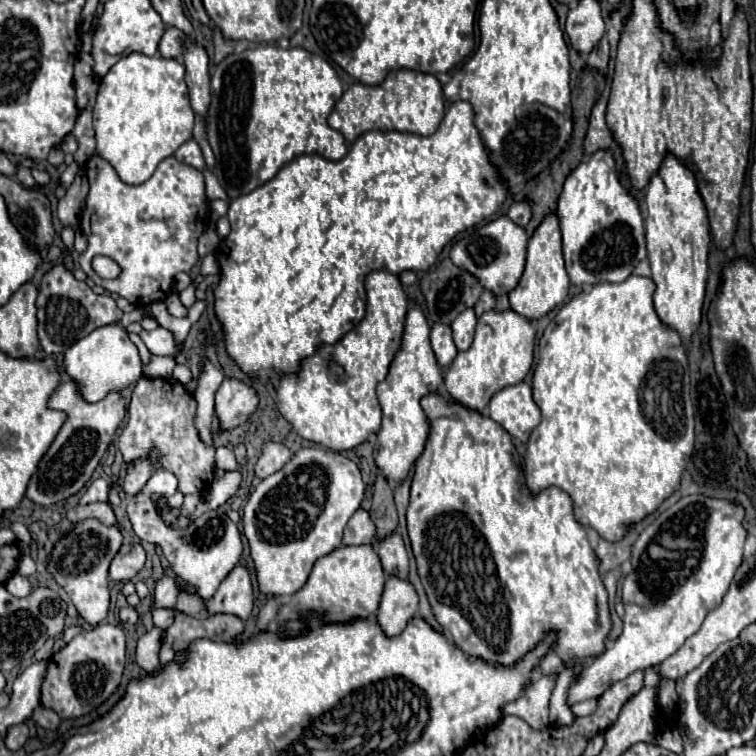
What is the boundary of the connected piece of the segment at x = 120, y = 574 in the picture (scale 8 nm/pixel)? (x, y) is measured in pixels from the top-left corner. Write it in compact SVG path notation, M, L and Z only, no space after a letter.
M123 545L115 555L109 577L113 581L131 581L145 565L145 549L141 545Z

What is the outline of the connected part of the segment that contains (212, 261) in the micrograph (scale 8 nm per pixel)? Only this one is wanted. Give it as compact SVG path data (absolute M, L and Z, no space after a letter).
M209 253L203 261L201 261L201 267L199 267L199 273L201 275L211 275L211 273L219 273L219 263L217 263L217 257L215 253Z

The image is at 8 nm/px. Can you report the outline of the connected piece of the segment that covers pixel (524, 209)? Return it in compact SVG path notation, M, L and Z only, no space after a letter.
M519 201L519 203L513 203L507 211L507 215L521 227L525 227L531 219L531 205L527 201Z

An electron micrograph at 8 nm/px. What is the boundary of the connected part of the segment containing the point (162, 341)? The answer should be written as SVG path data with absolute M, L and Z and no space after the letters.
M157 327L153 331L141 331L139 337L143 339L143 343L147 345L147 349L153 353L153 355L159 355L159 357L177 357L181 353L181 345L177 343L175 335L165 329L165 327Z

